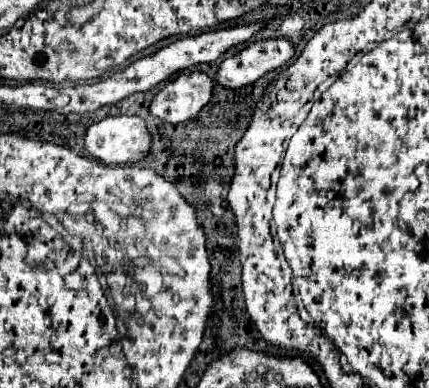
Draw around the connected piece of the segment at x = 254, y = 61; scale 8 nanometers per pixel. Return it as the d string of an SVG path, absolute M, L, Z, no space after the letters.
M286 38L256 40L220 64L216 84L222 88L240 88L252 84L266 72L286 64L292 54L294 46Z

